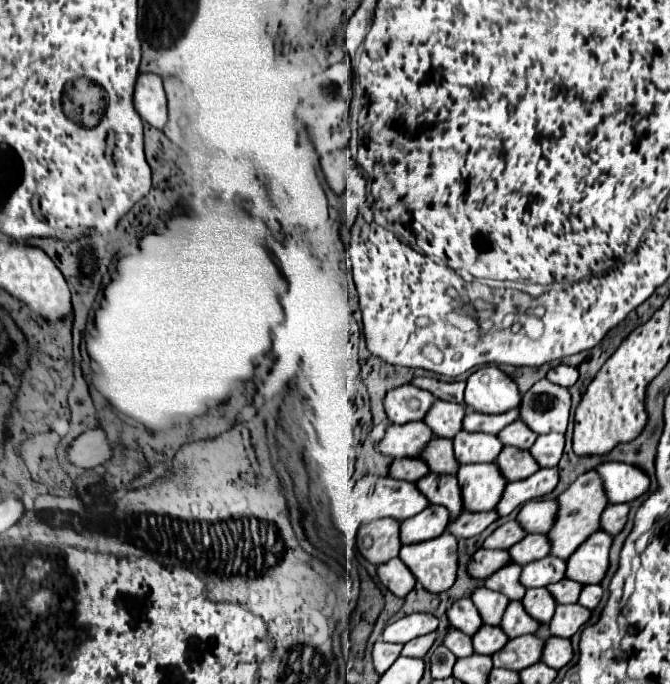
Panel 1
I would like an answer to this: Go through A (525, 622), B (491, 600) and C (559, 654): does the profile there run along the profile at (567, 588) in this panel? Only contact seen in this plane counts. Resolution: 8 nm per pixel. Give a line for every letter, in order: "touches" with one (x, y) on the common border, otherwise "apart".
A: apart
B: apart
C: apart

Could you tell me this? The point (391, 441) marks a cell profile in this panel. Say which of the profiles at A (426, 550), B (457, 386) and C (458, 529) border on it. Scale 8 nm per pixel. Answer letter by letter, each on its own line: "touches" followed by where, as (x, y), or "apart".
A: apart
B: apart
C: apart

